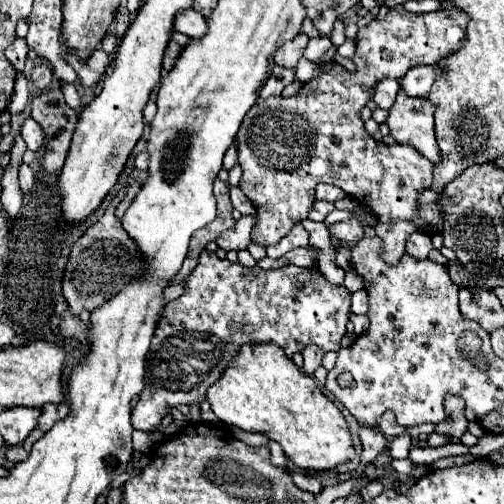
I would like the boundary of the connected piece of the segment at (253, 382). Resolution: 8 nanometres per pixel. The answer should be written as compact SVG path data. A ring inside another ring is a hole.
M255 342L241 346L241 352L237 354L235 362L229 368L225 368L225 374L213 386L209 386L207 402L211 404L211 410L217 414L219 420L233 424L245 432L261 432L269 440L279 442L285 456L299 468L329 470L355 458L351 434L339 408L319 390L317 382L311 376L301 372L293 364L293 360L285 356L285 352L277 344Z

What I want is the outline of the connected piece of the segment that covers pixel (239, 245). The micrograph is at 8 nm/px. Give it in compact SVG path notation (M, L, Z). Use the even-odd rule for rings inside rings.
M241 216L233 228L225 230L219 238L217 244L223 250L245 250L251 244L251 228L253 228L255 220L251 216Z

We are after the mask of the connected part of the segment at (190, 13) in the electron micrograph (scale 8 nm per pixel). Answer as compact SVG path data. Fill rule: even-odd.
M181 10L175 20L175 32L183 32L189 38L201 38L205 34L205 20L195 10Z

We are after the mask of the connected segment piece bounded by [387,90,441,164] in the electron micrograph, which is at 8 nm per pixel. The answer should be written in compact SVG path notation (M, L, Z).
M399 90L397 100L389 110L387 126L399 144L413 146L419 154L437 164L441 160L441 152L435 142L433 114L435 104L427 98L409 98Z

